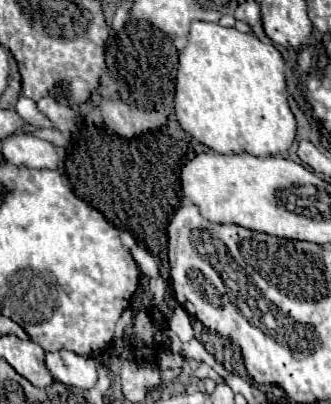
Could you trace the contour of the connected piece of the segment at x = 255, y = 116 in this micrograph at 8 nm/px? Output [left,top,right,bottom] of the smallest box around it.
[174,21,296,157]

